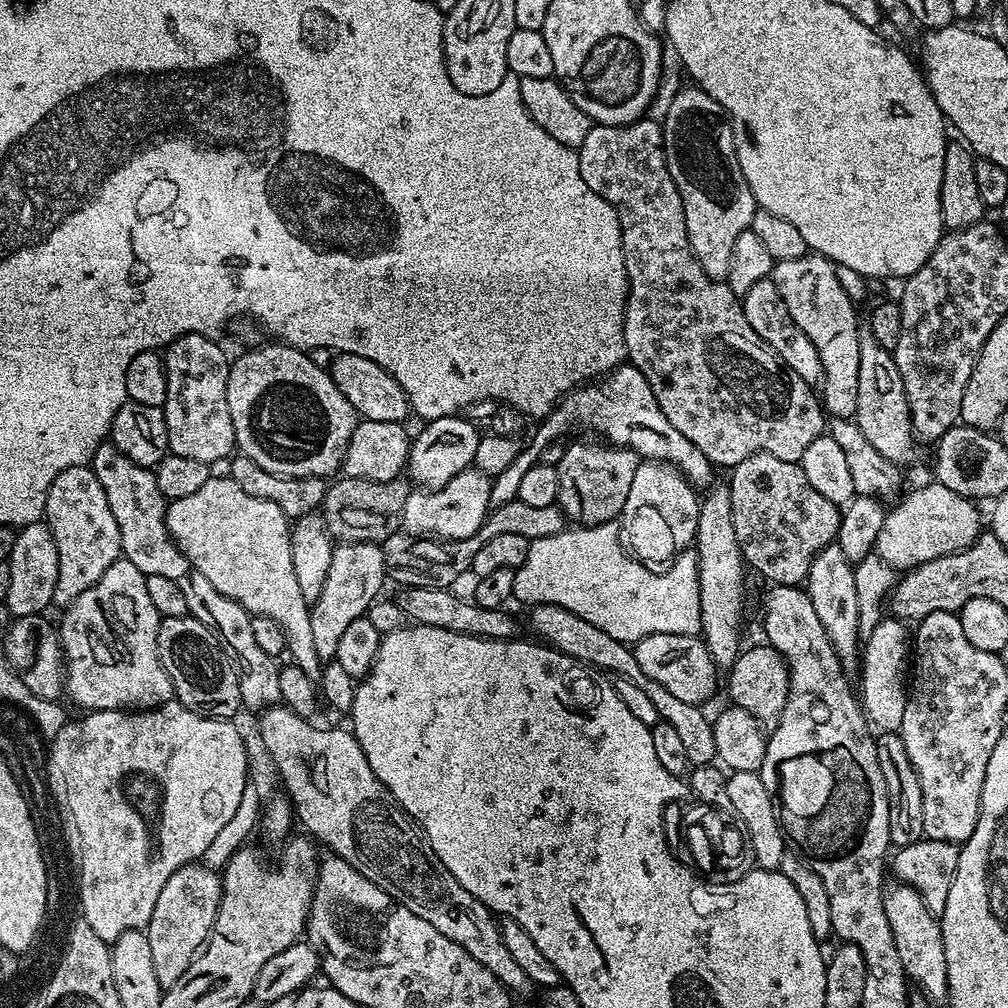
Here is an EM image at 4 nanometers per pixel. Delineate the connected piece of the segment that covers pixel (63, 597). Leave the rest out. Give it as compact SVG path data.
M70 466L54 478L50 490L46 494L43 523L48 525L50 534L54 534L54 546L58 546L58 582L54 586L52 604L63 610L82 594L82 590L90 590L112 563L121 559L120 535L118 522L114 522L114 514L110 514L110 506L106 502L106 490L102 490L98 478L88 466Z

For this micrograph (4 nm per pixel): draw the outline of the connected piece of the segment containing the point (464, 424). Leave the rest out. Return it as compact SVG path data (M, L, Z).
M457 414L429 420L420 433L413 435L408 450L407 475L412 475L411 483L424 490L441 488L458 474L469 471L476 463L478 442L482 432L473 421Z

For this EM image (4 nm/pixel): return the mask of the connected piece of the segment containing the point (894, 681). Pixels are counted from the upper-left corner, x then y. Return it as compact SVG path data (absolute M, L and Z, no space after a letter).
M881 619L862 646L862 667L859 669L858 699L865 717L873 729L880 732L899 732L902 714L906 710L910 687L910 628L905 621Z

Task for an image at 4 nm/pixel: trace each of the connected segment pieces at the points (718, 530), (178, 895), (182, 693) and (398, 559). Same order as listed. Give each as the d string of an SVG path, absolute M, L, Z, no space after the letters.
M727 486L716 487L709 487L703 493L700 502L700 513L698 514L698 530L694 541L694 551L696 553L696 563L700 565L698 570L700 605L702 606L700 636L710 650L710 658L714 658L717 669L727 670L731 668L742 651L740 623L744 620L744 572L746 573L746 561L744 555L740 552L738 538L734 534L734 522L730 510L730 490Z
M203 862L183 864L177 872L166 878L162 894L154 902L154 914L150 914L147 926L148 941L154 962L154 975L161 988L170 987L196 961L198 953L208 942L214 918L220 905L220 878L217 869Z
M189 615L178 618L165 616L158 626L158 654L172 683L175 699L179 700L182 706L186 706L186 710L197 712L203 716L213 716L215 720L227 720L235 717L236 711L241 711L237 669L234 667L229 653L217 640L213 629L202 626L202 622L198 622Z
M515 499L506 502L506 506L498 506L489 511L484 525L470 538L450 540L443 544L432 538L409 536L401 530L390 534L382 542L384 550L384 567L387 575L392 576L400 586L417 588L418 586L434 586L435 588L451 589L452 583L463 572L467 573L474 562L474 554L490 542L490 538L498 538L498 534L522 534L530 542L538 538L553 536L565 531L566 517L556 504L550 506L530 506L526 502Z

